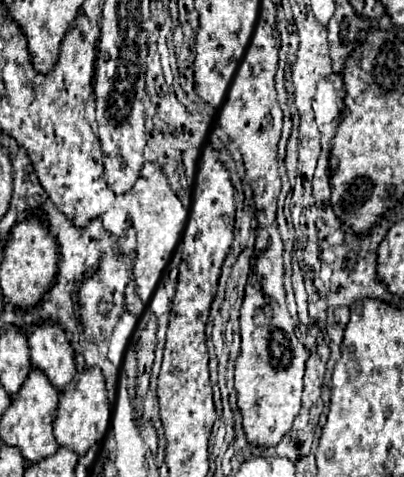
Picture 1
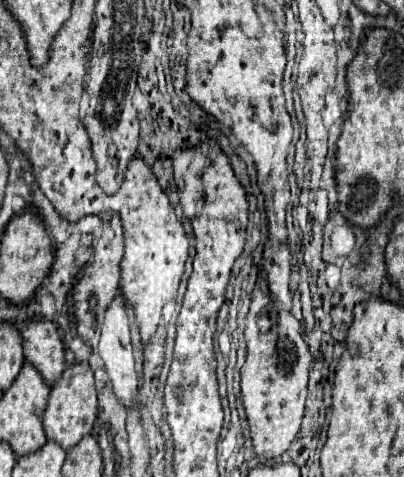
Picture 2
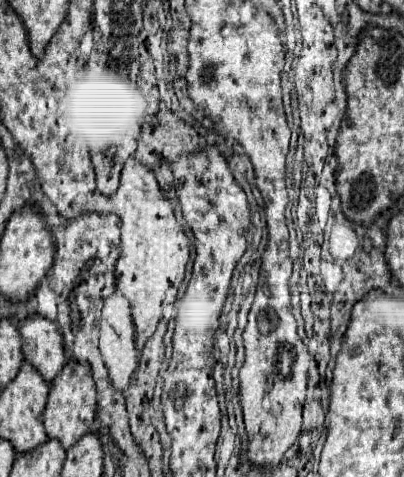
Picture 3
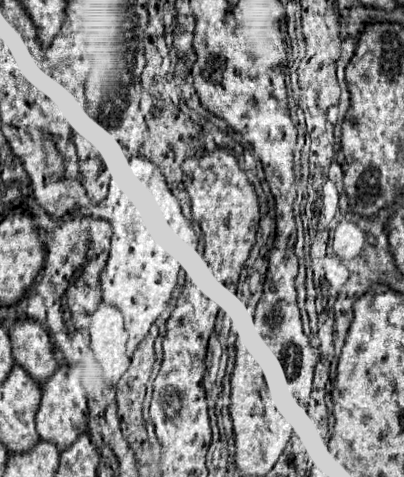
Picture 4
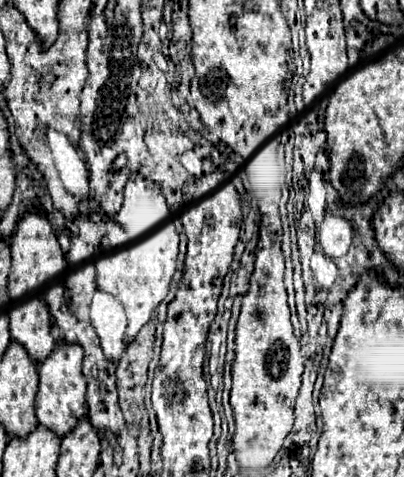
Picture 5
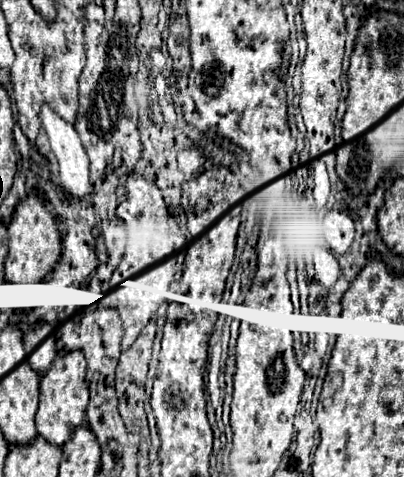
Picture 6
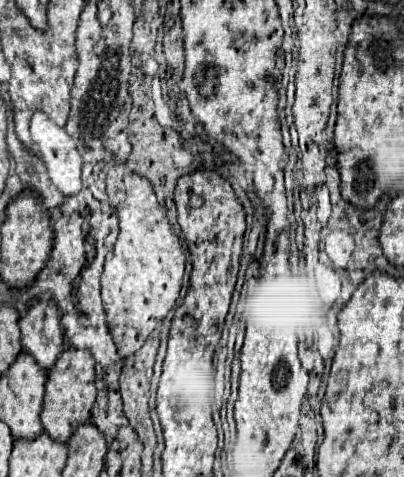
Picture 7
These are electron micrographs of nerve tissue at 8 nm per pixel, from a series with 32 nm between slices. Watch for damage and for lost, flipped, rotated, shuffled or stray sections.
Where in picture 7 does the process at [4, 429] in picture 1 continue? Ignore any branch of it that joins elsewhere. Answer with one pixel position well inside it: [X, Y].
[17, 399]

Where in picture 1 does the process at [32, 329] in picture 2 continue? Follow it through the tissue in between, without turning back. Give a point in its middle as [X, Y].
[51, 350]

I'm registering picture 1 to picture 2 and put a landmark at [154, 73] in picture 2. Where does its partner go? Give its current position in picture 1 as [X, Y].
[161, 75]

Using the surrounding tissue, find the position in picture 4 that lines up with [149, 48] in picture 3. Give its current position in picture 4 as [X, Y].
[156, 43]

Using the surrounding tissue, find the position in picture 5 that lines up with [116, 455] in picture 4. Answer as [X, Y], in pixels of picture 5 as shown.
[119, 443]

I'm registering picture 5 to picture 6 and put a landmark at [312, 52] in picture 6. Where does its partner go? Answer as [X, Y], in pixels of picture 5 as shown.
[315, 71]

